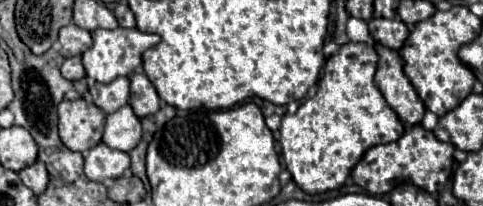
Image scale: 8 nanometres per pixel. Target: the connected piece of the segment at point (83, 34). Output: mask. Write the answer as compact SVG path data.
M68 24L60 30L60 38L58 42L62 44L62 56L70 58L70 56L80 56L84 54L90 46L92 46L92 34L76 24Z

